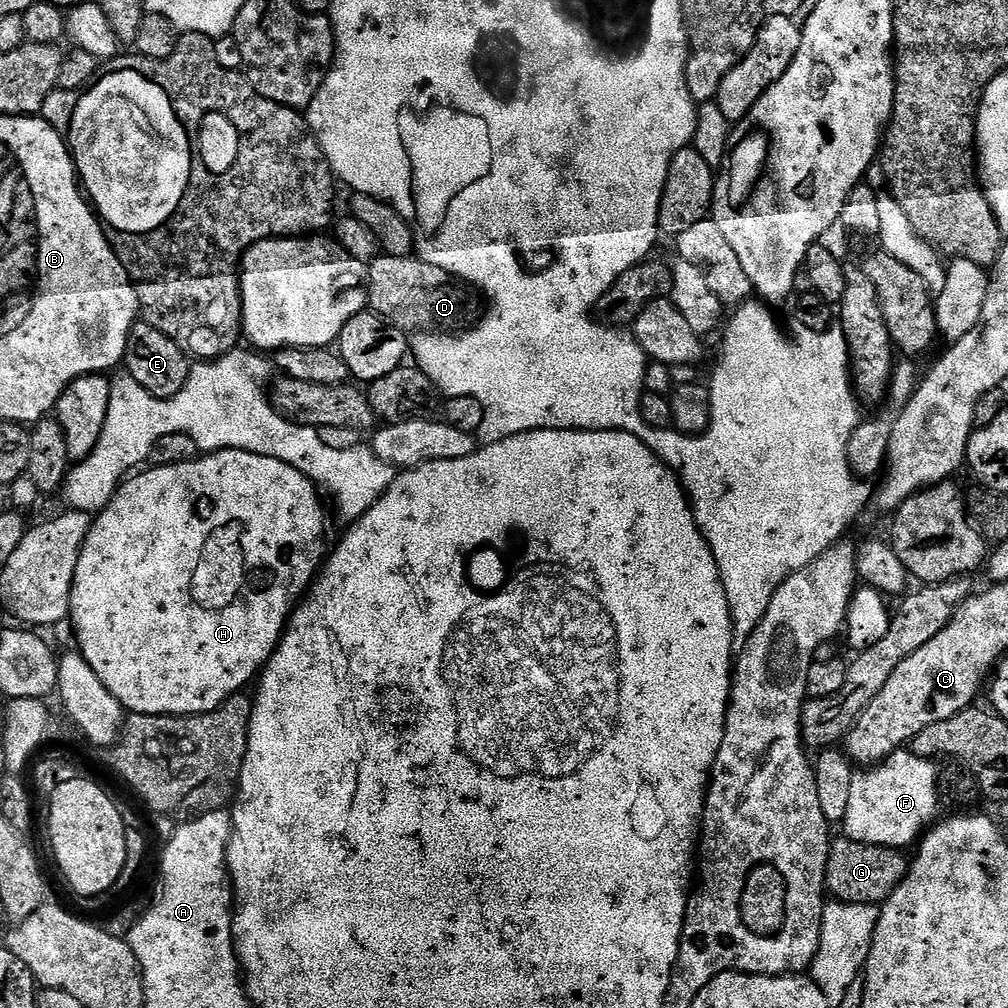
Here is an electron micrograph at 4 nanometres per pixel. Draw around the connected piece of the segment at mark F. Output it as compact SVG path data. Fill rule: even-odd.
M901 750L899 752L891 752L887 758L879 761L875 766L869 767L861 774L853 775L852 785L850 786L850 800L846 806L846 814L842 821L844 827L843 835L850 840L856 840L859 844L873 844L879 848L895 848L897 850L907 849L907 844L913 844L921 837L921 834L937 819L936 807L940 804L940 796L936 793L936 767L937 765L931 760L923 760L920 756L915 756L910 750Z

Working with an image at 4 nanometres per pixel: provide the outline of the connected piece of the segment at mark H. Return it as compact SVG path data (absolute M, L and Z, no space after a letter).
M233 448L204 454L199 458L201 460L168 464L165 468L152 468L149 472L141 471L136 474L141 476L133 475L125 479L117 487L112 500L91 521L74 574L70 619L79 651L122 708L137 716L201 716L203 712L215 712L227 702L229 696L244 690L251 680L253 683L267 664L268 657L280 645L280 638L298 601L316 579L326 556L326 548L324 552L324 544L320 541L324 536L321 493L307 476L278 458Z

